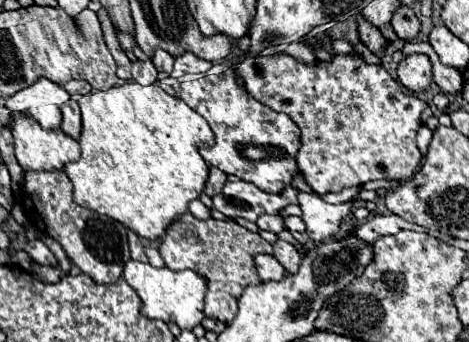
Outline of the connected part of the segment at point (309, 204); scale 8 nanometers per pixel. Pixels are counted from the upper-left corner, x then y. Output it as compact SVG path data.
M302 191L298 195L298 201L302 209L302 221L306 223L306 233L316 243L324 243L332 239L340 231L342 217L350 213L354 207L354 201L330 205L318 195L302 193Z

